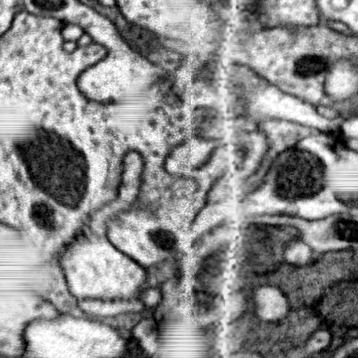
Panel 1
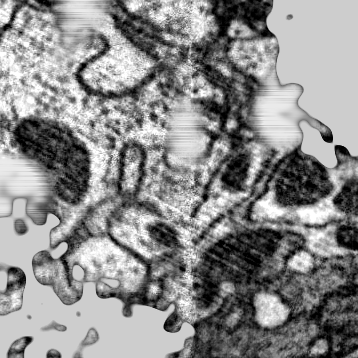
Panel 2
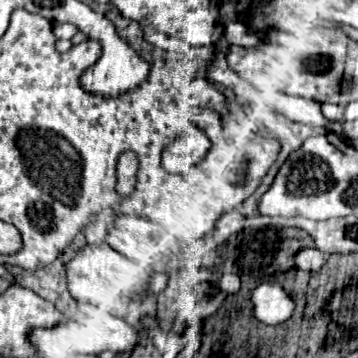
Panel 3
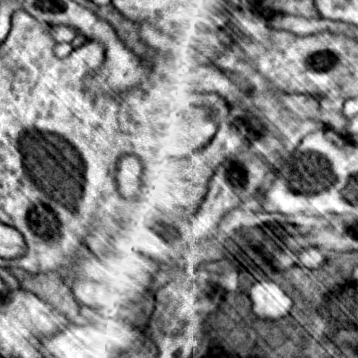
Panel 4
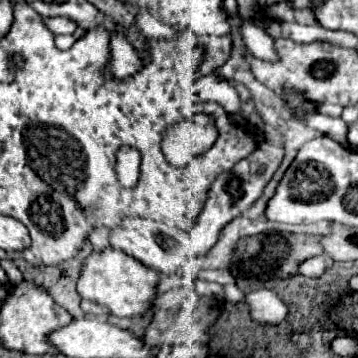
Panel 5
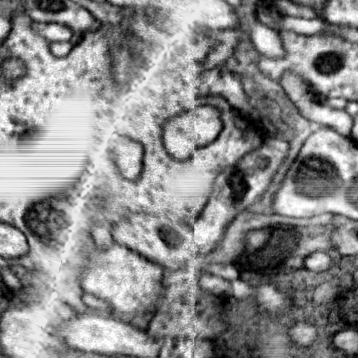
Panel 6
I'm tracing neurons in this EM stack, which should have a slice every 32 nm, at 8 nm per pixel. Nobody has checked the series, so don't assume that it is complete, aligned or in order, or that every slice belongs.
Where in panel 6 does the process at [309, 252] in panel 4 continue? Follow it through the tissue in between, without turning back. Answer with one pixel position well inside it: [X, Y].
[319, 262]

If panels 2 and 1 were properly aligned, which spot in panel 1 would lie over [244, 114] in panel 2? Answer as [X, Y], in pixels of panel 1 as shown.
[242, 107]

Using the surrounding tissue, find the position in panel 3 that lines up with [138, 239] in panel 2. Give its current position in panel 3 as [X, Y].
[137, 246]

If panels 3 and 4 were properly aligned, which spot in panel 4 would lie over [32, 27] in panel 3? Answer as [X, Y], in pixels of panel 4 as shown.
[34, 30]

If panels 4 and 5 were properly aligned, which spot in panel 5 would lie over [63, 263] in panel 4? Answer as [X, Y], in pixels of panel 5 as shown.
[65, 255]

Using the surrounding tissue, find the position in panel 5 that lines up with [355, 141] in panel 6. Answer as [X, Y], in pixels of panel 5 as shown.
[352, 148]

